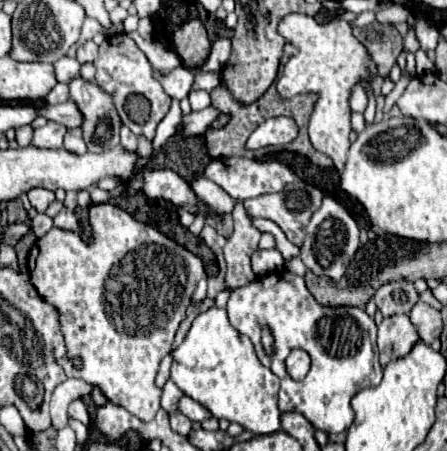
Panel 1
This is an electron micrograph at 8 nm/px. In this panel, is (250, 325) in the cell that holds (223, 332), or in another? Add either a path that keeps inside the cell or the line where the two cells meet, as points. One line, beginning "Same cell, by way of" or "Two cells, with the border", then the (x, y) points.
Two cells, with the border (225, 309), (230, 324), (240, 334), (246, 335), (251, 340), (256, 354), (263, 362), (263, 365), (270, 367), (270, 370), (278, 376), (278, 400)

